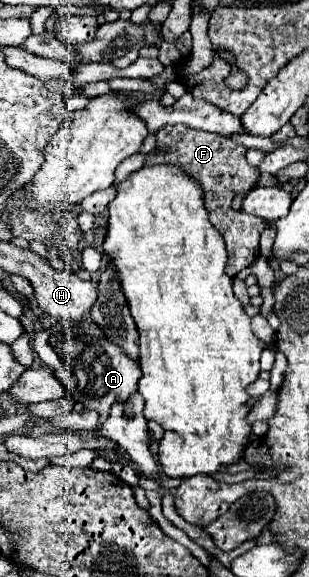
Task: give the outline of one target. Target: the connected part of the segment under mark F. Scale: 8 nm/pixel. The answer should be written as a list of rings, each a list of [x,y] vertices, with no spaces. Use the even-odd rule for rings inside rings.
[[[165,125],[157,131],[157,147],[165,149],[159,155],[153,155],[147,159],[145,165],[157,165],[157,163],[179,163],[189,175],[193,175],[205,189],[205,207],[209,211],[209,219],[213,227],[223,235],[225,247],[229,253],[227,273],[235,277],[241,269],[249,267],[259,257],[259,237],[265,229],[265,221],[239,213],[233,209],[233,199],[237,193],[249,193],[257,181],[259,181],[259,169],[249,165],[245,159],[247,147],[231,141],[229,137],[187,129],[185,125]]]

